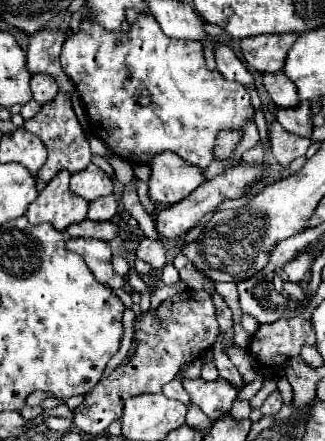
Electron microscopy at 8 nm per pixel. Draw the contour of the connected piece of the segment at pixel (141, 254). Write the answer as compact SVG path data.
M143 239L135 249L135 257L147 261L155 269L161 269L165 265L165 247L161 245L161 241Z

